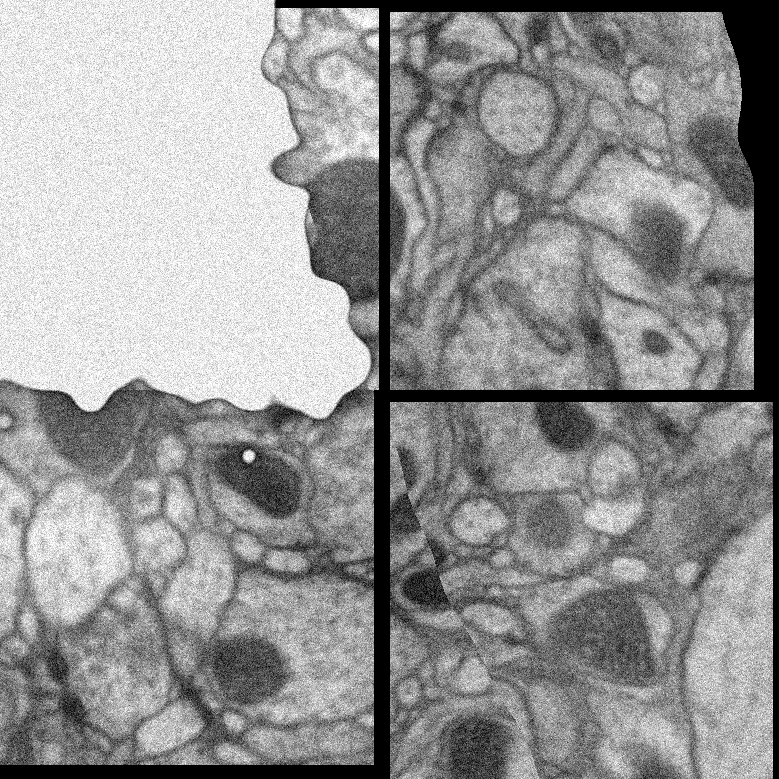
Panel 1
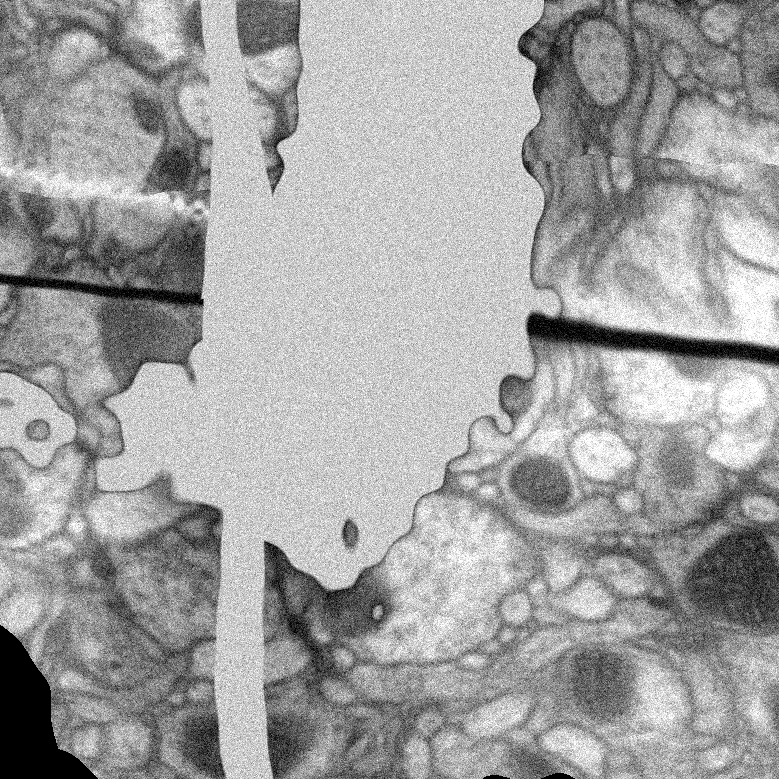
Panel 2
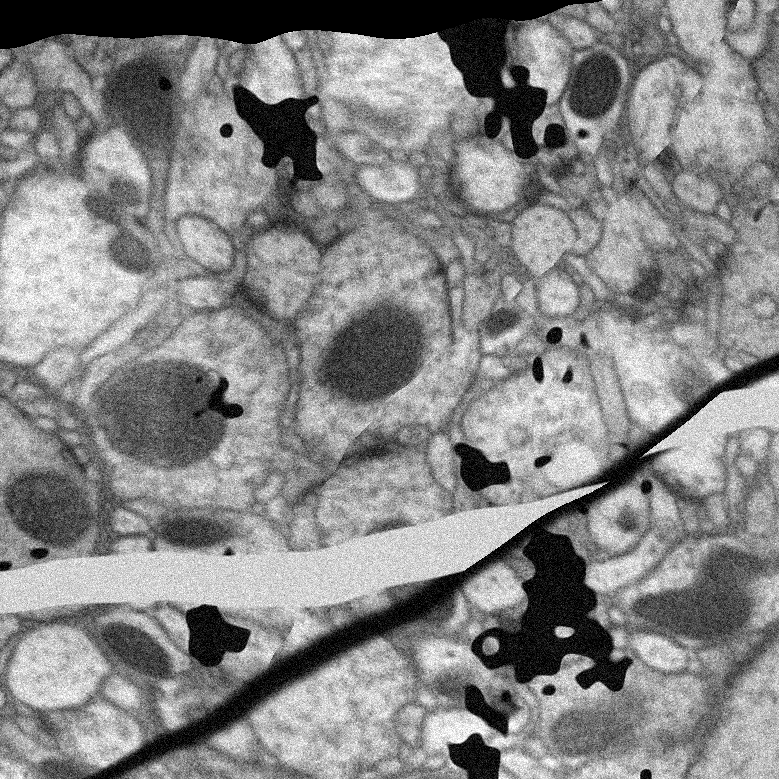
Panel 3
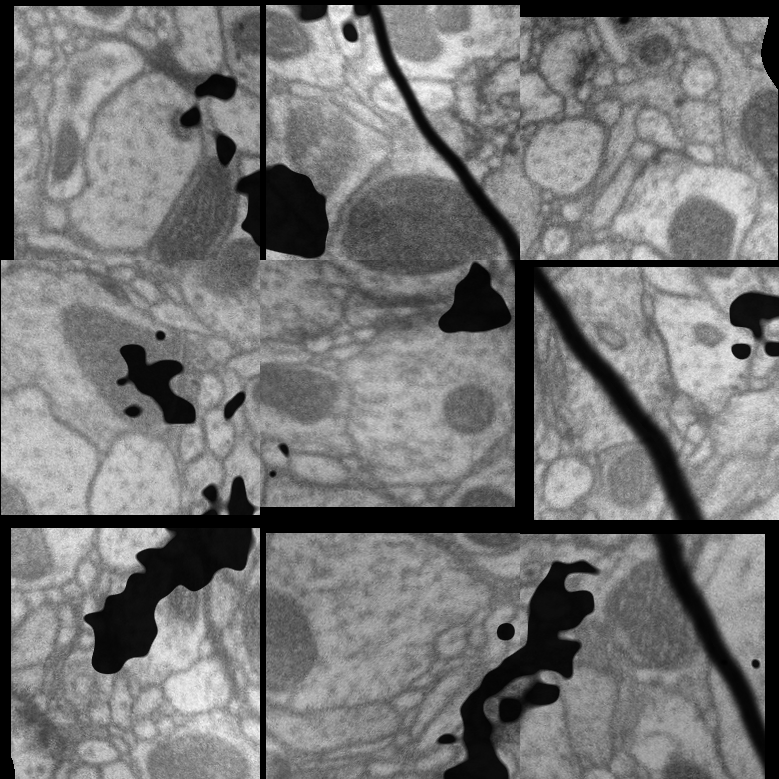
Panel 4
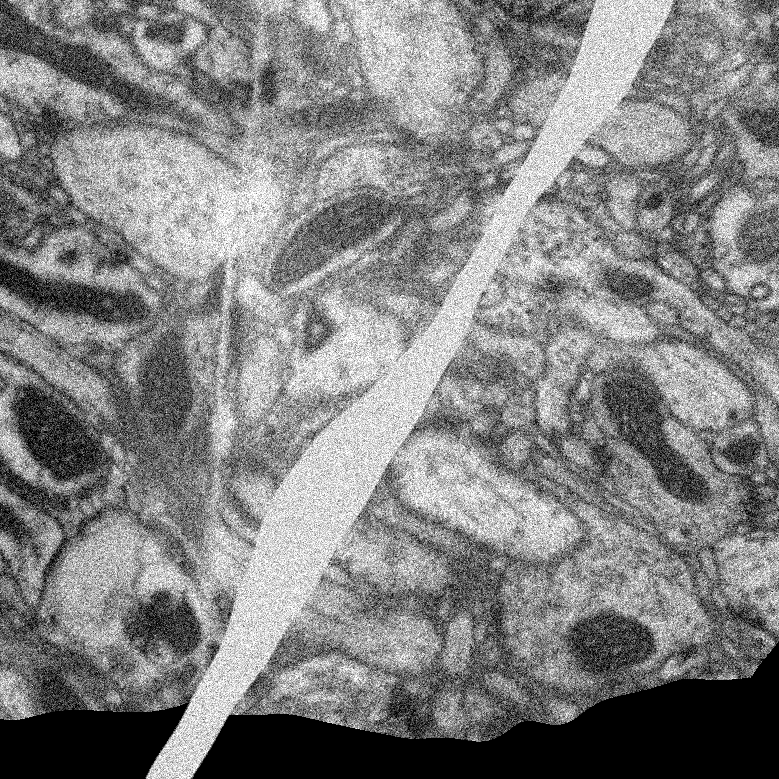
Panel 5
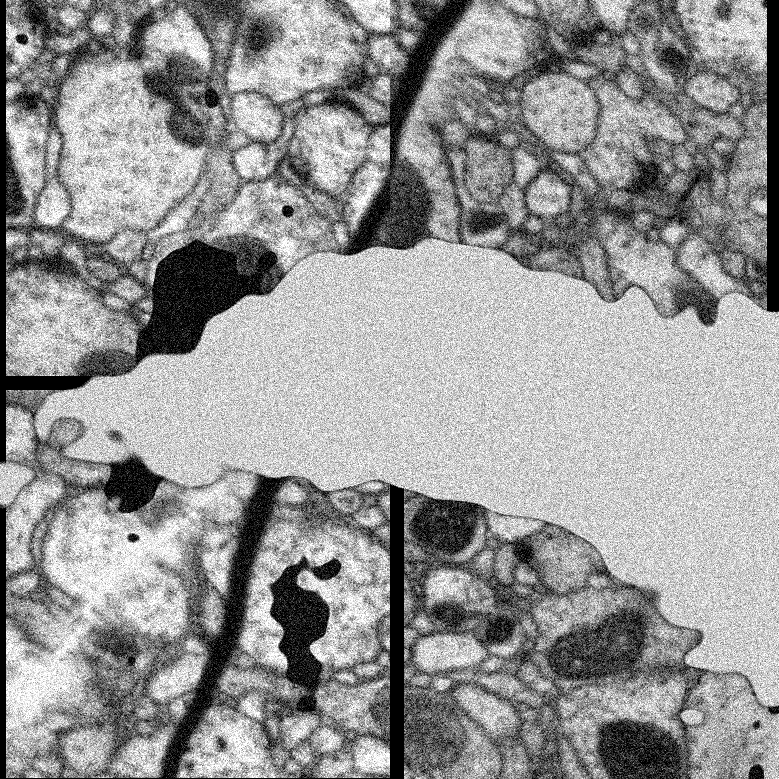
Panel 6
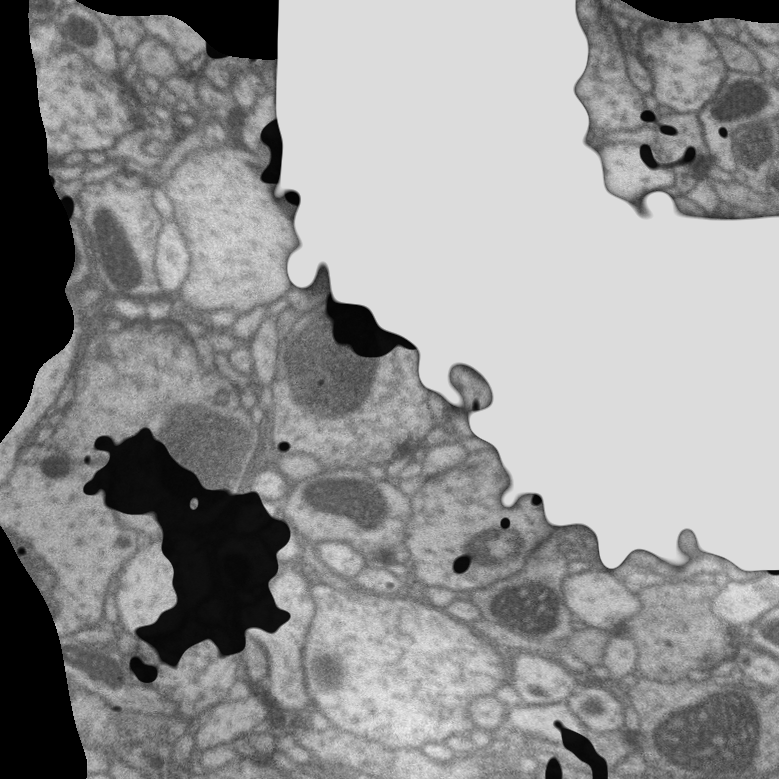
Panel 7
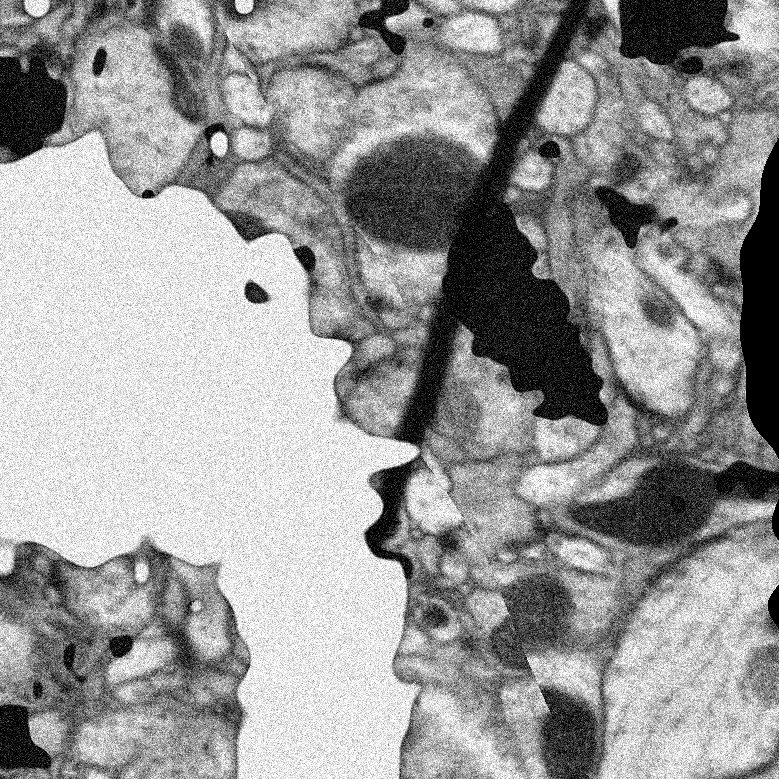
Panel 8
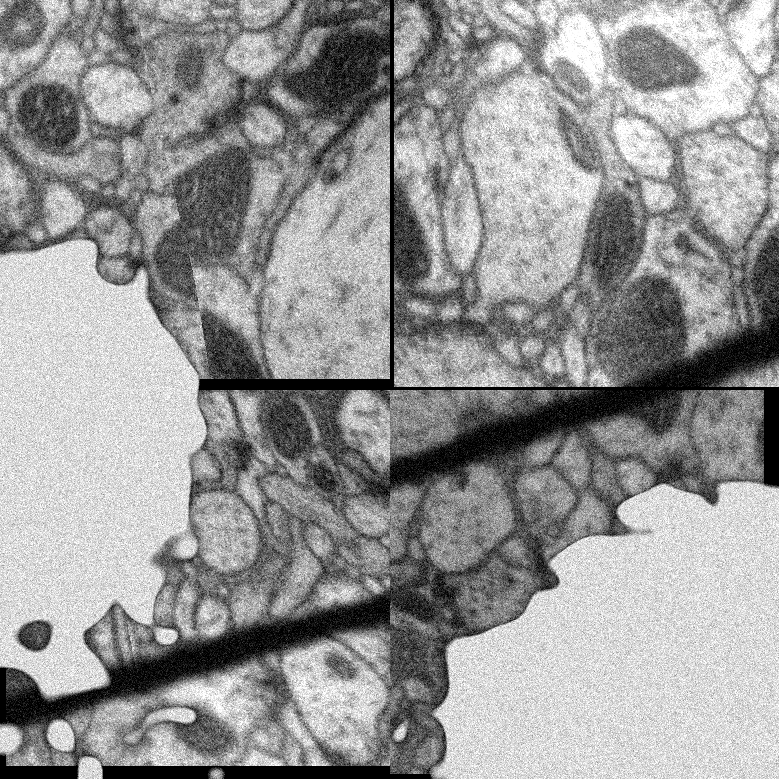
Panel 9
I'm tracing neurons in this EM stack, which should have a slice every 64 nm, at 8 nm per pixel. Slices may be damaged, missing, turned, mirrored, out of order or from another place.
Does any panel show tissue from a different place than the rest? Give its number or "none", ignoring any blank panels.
5

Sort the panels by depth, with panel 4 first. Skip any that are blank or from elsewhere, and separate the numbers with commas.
4, 1, 2, 9, 7, 8, 6, 3

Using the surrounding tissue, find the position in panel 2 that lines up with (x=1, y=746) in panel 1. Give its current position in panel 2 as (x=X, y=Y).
(x=38, y=636)

